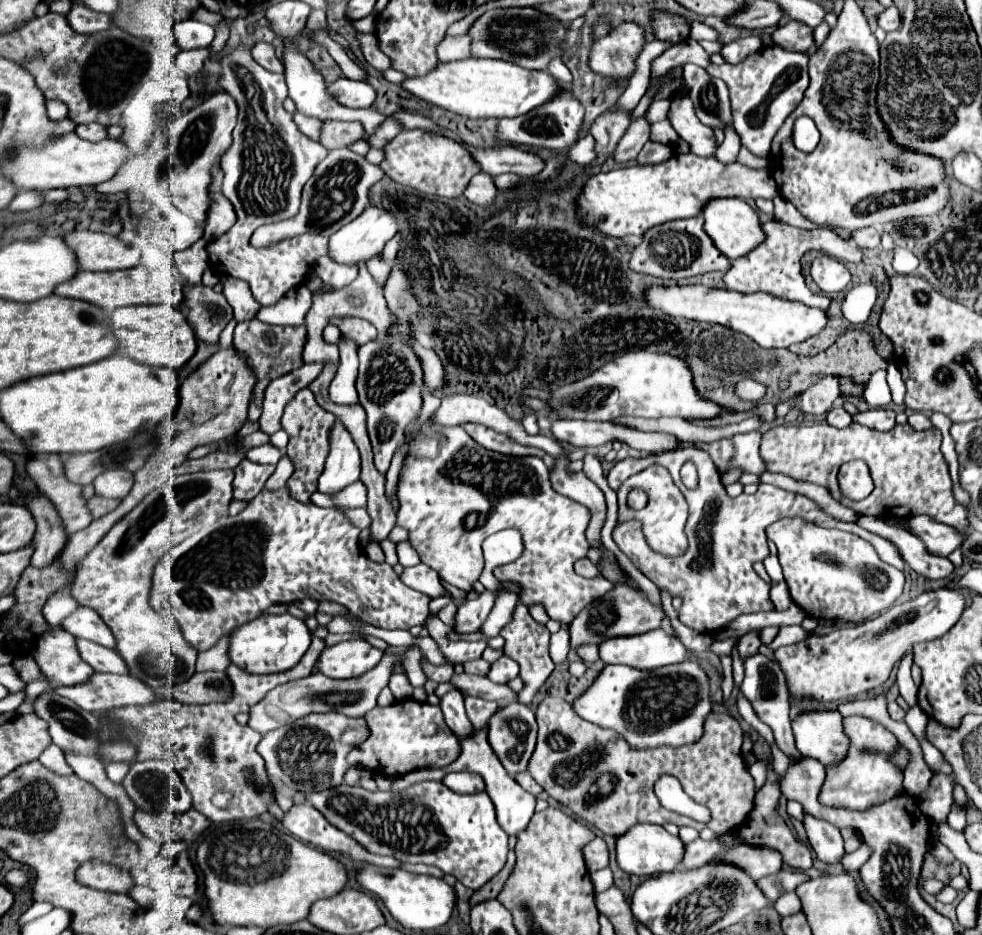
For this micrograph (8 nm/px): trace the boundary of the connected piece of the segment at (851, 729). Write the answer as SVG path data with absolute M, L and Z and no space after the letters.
M864 716L844 718L844 730L850 736L848 758L836 766L828 768L828 776L820 794L820 802L828 806L846 806L854 810L866 810L870 806L892 800L904 792L904 772L890 760L890 754L898 748L896 736L882 724L868 720Z

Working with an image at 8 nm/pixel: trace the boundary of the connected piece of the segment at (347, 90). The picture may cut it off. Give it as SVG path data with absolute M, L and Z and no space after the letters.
M338 78L332 84L328 84L328 92L340 100L340 104L348 108L368 108L372 106L376 92L366 82L356 82L350 78Z

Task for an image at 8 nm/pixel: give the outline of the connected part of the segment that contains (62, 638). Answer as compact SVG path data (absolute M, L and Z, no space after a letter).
M50 628L42 636L38 636L30 654L40 670L52 682L62 686L82 684L94 672L90 664L80 660L76 638L60 628Z

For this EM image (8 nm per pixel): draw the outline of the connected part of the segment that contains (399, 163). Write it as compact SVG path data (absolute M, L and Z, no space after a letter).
M420 130L402 132L390 140L384 146L384 164L380 164L380 168L384 168L384 174L402 186L442 198L460 198L470 178L480 172L480 166L472 160L472 154L464 148L464 144Z

